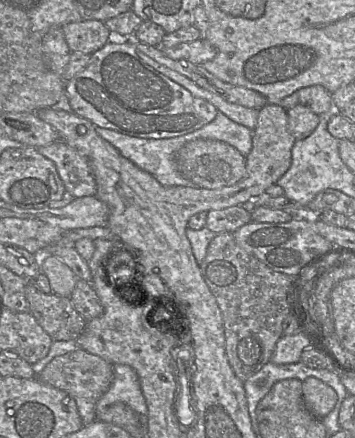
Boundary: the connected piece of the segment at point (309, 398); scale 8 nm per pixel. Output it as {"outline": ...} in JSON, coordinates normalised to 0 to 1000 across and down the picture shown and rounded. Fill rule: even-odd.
{"outline":[[[887,861],[851,870],[851,897],[859,929],[896,957],[924,947],[949,918],[944,890]]]}

